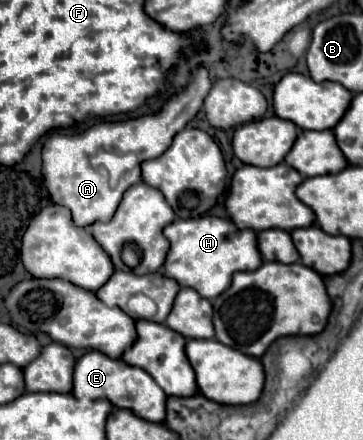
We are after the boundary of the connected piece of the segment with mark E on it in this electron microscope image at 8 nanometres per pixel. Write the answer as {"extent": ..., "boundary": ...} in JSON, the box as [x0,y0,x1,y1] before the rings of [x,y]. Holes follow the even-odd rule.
{"extent":[72,351,166,423],"boundary":[[[88,351],[76,361],[72,395],[76,399],[108,399],[114,407],[128,409],[134,415],[152,423],[162,423],[166,417],[166,393],[162,399],[162,387],[144,369],[126,365],[122,359],[110,359],[98,351]],[[162,403],[164,403],[164,415],[162,415]]]}

